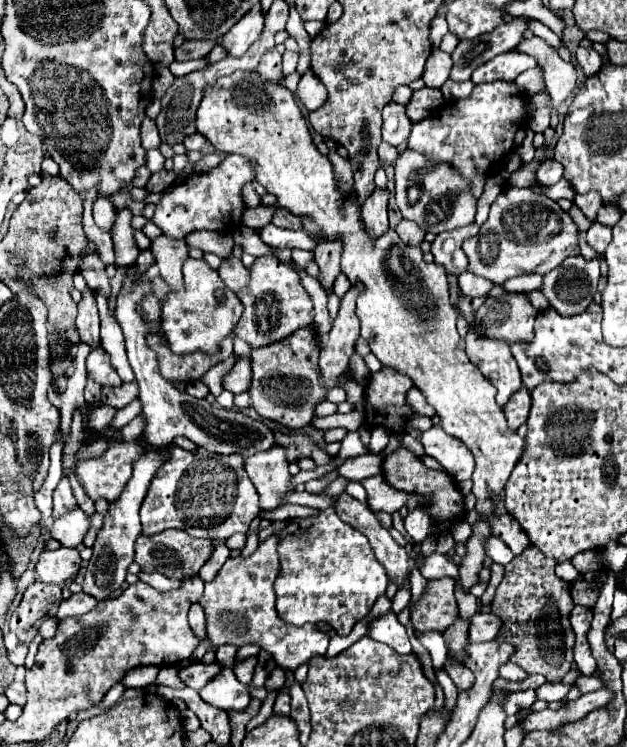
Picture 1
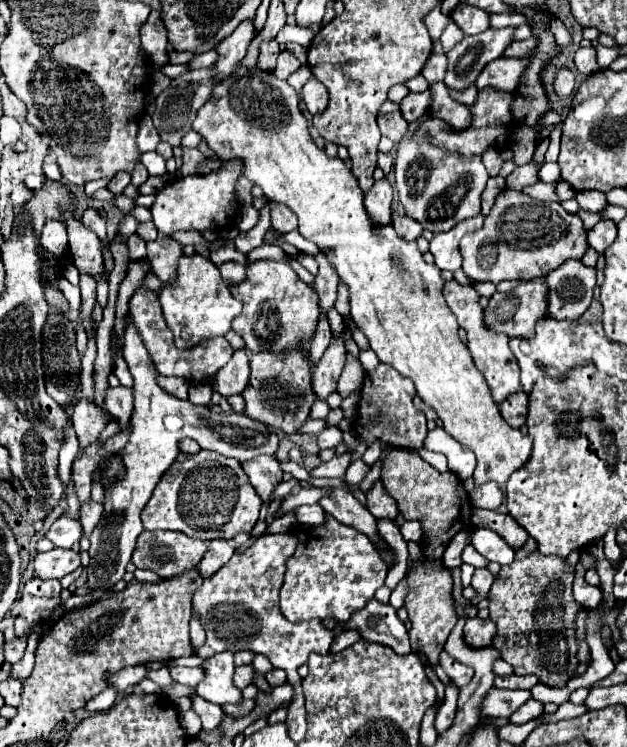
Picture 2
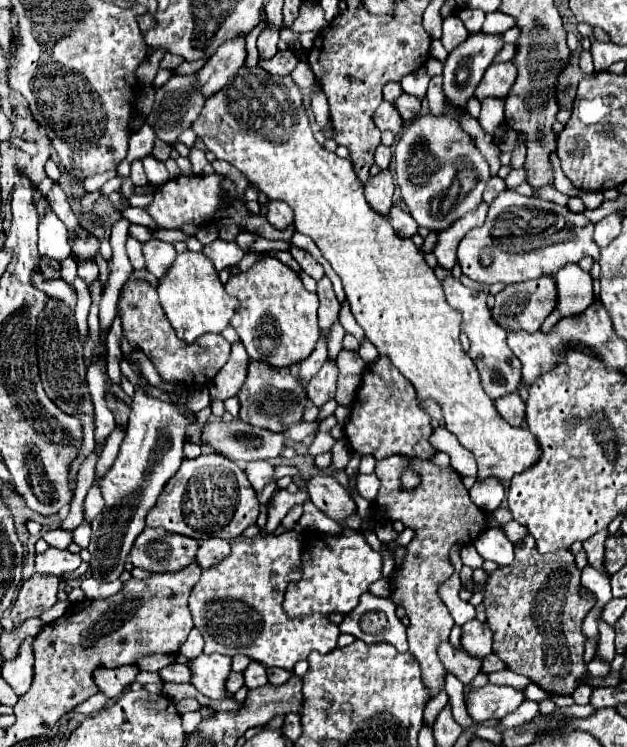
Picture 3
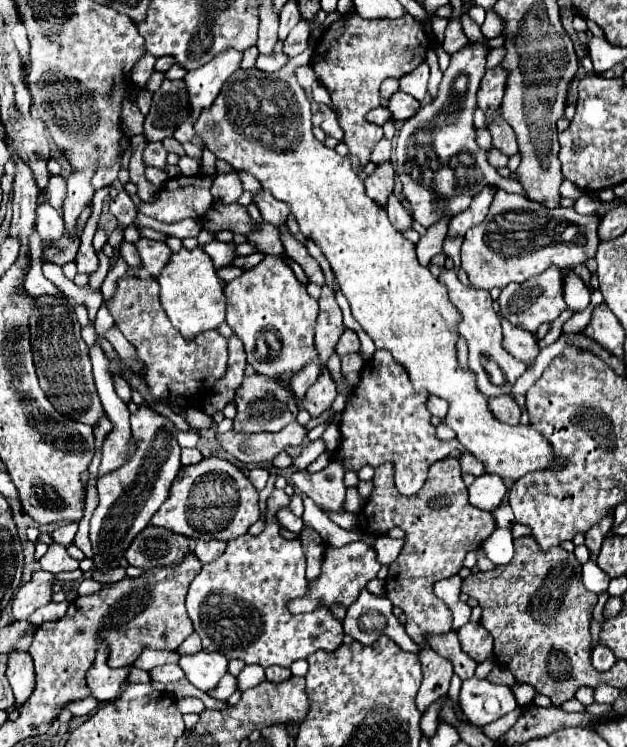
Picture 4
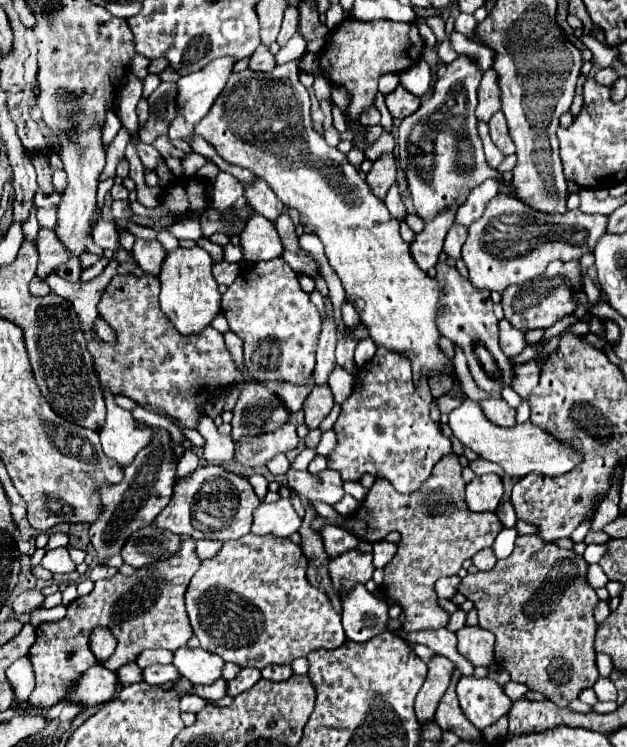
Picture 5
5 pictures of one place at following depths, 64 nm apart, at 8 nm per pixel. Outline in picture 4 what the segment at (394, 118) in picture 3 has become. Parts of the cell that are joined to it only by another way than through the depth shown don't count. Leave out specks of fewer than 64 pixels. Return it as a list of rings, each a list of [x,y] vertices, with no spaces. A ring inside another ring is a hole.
[[[374,108],[374,110],[370,110],[366,116],[368,116],[368,120],[370,120],[372,124],[378,124],[378,126],[382,126],[382,124],[386,122],[386,118],[392,118],[392,114],[390,114],[388,108]]]

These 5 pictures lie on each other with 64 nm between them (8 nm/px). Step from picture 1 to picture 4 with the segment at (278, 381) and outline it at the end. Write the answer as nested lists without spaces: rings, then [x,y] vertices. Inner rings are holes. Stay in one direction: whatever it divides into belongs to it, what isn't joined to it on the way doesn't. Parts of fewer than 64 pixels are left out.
[[[250,374],[244,376],[244,382],[236,390],[236,418],[234,418],[234,430],[240,432],[278,432],[286,424],[294,422],[298,416],[296,398],[290,392],[290,388],[278,384],[274,378],[262,376],[262,374]]]

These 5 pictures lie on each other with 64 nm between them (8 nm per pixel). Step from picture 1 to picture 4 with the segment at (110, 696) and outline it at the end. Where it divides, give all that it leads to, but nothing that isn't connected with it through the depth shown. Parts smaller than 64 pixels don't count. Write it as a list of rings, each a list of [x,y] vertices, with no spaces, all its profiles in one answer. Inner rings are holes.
[[[92,696],[66,704],[66,708],[68,708],[74,716],[84,716],[84,714],[90,714],[96,706],[98,706],[98,700],[96,700],[96,698],[92,698]]]

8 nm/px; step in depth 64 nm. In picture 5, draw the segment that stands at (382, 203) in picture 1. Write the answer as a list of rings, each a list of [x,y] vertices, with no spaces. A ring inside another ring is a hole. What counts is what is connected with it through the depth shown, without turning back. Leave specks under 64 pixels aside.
[[[392,152],[382,154],[378,160],[372,162],[372,168],[368,172],[366,182],[378,198],[384,198],[388,188],[396,182],[396,172],[398,172],[398,164],[396,164],[394,154]]]

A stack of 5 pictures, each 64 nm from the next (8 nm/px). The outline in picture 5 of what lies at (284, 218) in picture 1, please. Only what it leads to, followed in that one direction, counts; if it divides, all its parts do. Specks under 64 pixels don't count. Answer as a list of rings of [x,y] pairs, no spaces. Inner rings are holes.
[[[256,178],[252,184],[244,186],[244,198],[248,206],[252,206],[270,222],[276,222],[276,218],[284,212],[284,204],[274,196],[272,188],[262,178]]]

